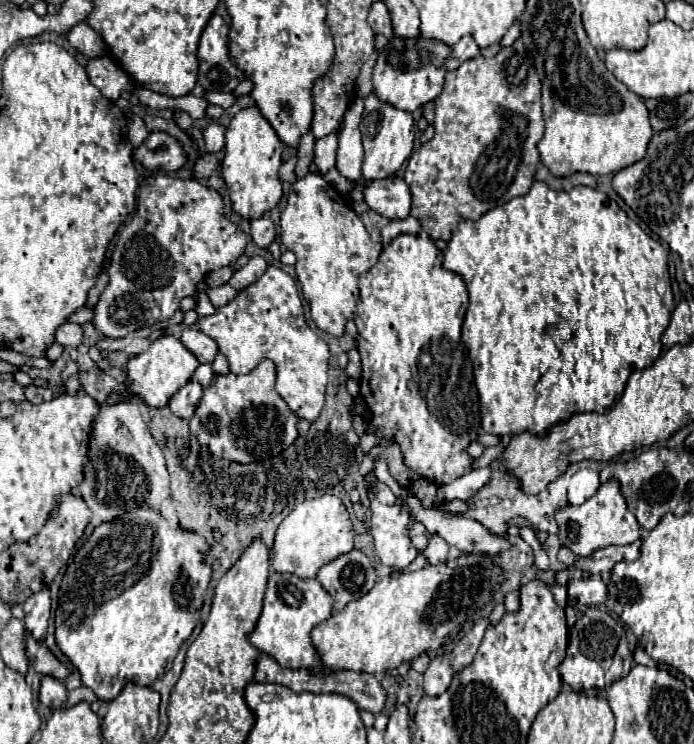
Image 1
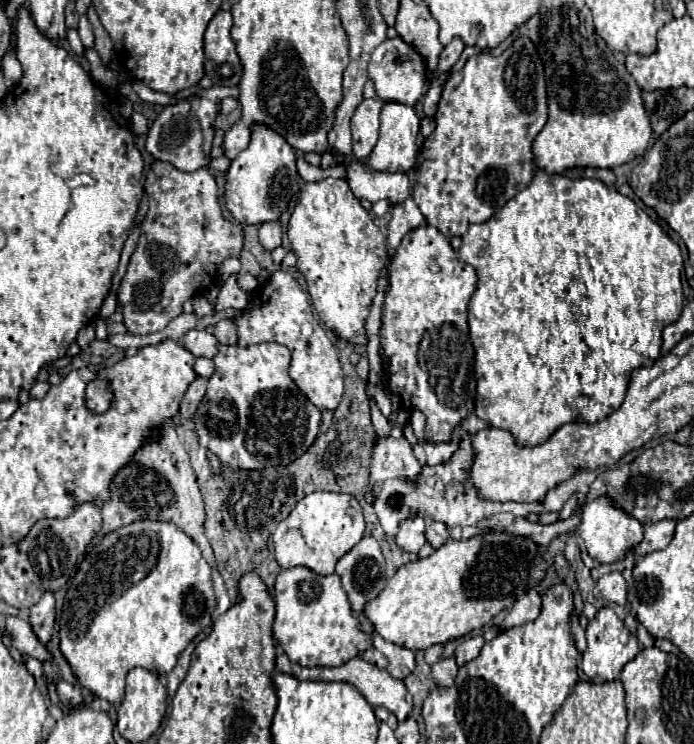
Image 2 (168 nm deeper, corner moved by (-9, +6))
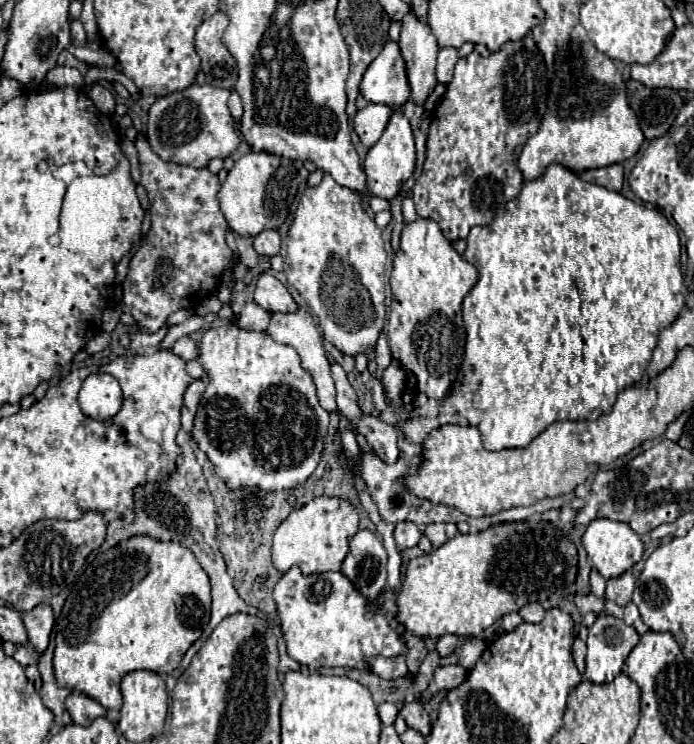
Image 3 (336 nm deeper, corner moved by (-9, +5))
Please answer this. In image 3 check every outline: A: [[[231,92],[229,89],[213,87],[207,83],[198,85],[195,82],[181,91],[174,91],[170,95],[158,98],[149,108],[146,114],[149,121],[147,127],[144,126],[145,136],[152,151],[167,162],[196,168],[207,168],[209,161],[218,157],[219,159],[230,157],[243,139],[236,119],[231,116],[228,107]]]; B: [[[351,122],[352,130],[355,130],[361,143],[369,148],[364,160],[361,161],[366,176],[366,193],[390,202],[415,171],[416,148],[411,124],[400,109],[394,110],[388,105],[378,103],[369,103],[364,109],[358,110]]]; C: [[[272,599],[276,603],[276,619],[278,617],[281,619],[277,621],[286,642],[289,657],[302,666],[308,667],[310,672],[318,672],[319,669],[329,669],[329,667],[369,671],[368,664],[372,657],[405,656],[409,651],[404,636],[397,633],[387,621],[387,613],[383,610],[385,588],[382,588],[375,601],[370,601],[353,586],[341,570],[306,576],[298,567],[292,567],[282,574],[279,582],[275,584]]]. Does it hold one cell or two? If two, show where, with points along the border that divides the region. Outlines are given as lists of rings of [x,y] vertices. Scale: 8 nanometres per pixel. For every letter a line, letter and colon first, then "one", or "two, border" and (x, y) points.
A: one
B: two, border (394, 110), (389, 116), (388, 123), (379, 138), (369, 148)
C: one

